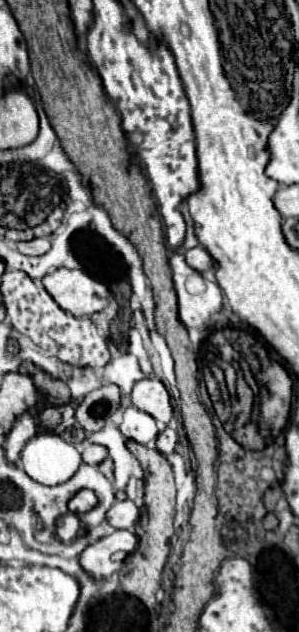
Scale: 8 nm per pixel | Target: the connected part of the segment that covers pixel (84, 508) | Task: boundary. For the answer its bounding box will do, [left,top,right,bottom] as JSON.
[69,489,99,513]

